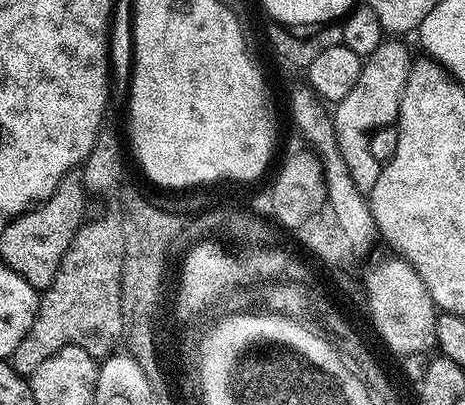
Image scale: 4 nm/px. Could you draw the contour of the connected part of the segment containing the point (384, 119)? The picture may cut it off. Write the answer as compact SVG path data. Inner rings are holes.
M386 40L378 48L374 48L371 56L363 59L358 84L350 88L349 94L335 103L336 114L331 115L336 126L336 143L341 150L342 159L349 168L350 177L360 192L367 196L372 193L374 184L378 184L378 176L382 169L381 159L376 159L372 151L371 134L397 121L400 116L400 101L404 85L408 79L414 55L403 46L403 41Z

